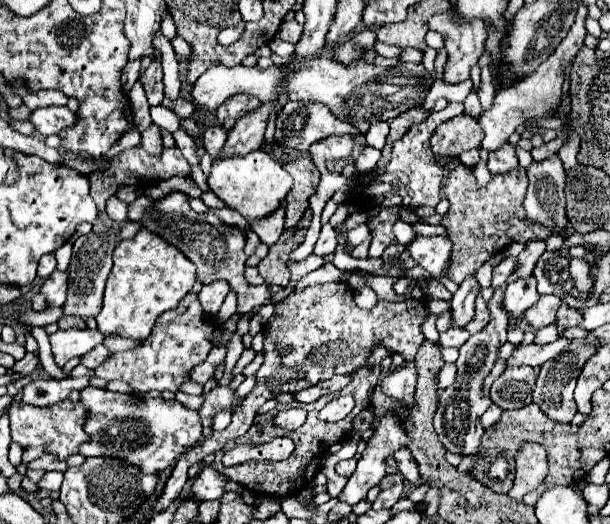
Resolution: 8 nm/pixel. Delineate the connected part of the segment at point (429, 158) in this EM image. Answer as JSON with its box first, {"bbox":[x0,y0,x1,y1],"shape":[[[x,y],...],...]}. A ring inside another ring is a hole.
{"bbox":[375,102,463,206],"shape":[[[451,102],[451,104],[447,104],[445,110],[431,112],[427,120],[423,120],[419,126],[413,126],[401,140],[395,142],[395,146],[393,146],[393,158],[387,164],[387,168],[385,170],[377,168],[375,172],[377,174],[383,174],[383,172],[403,172],[403,174],[407,174],[409,186],[411,186],[411,200],[413,200],[413,204],[431,204],[431,206],[437,206],[439,194],[441,194],[441,182],[443,182],[443,168],[435,162],[435,154],[429,148],[429,138],[431,138],[431,134],[435,132],[435,128],[439,124],[447,122],[449,118],[459,116],[461,110],[463,110],[463,104]]]}

